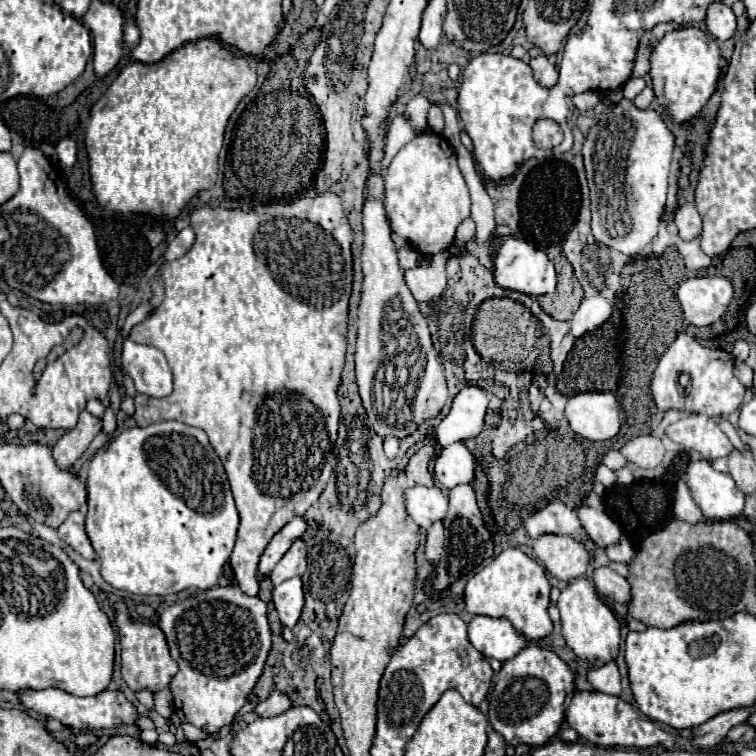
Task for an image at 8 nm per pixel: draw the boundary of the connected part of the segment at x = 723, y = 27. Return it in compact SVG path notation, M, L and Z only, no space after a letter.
M714 3L710 5L706 15L706 27L716 39L726 41L736 33L736 15L728 5Z

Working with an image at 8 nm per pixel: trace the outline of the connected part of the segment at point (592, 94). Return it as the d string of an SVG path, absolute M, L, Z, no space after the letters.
M588 91L588 93L580 93L580 95L574 95L574 97L572 97L574 105L576 105L582 113L588 111L588 109L592 109L600 99L602 99L602 97L600 97L600 93L596 93L596 91Z

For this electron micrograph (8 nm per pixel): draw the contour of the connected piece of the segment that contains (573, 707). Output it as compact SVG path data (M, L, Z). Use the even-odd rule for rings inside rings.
M578 691L574 693L568 711L566 711L566 721L576 733L586 739L592 745L602 745L602 747L652 747L652 745L666 745L666 749L672 749L676 743L676 735L664 731L658 727L654 721L644 719L630 703L622 701L620 697L606 695L600 691Z

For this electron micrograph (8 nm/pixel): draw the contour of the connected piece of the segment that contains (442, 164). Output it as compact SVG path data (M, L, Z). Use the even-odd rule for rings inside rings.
M420 133L404 145L388 165L384 183L392 231L424 255L446 251L454 243L456 227L470 217L470 193L458 169L456 153L438 133Z

